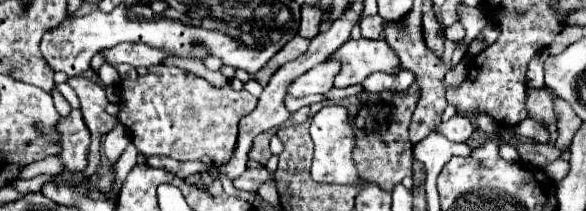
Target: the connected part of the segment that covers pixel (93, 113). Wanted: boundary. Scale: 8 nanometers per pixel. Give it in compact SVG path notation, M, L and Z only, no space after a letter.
M68 78L68 84L74 88L74 92L80 98L80 110L82 110L84 122L92 134L92 144L90 144L90 152L88 152L88 168L84 172L86 176L92 176L98 170L100 158L102 158L100 142L102 142L104 134L108 130L112 130L118 120L106 112L108 100L106 100L106 92L100 84L86 80L86 78Z

